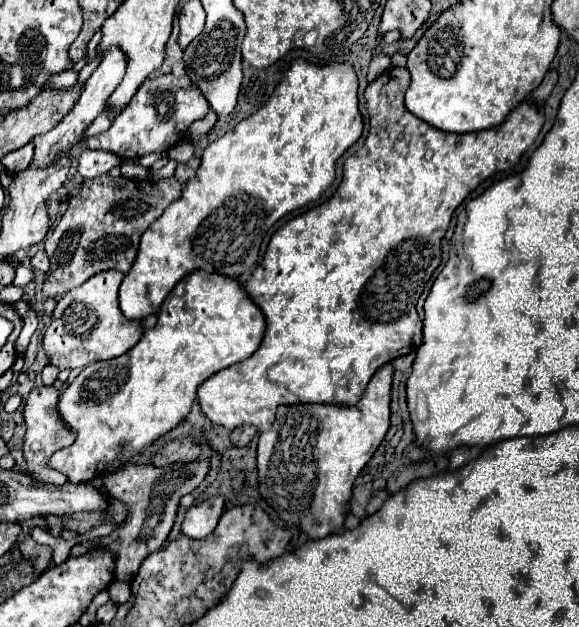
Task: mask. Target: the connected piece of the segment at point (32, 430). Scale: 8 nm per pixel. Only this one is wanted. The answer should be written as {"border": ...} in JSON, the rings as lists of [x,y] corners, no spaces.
{"border":[[[39,386],[29,394],[29,398],[23,406],[23,414],[25,414],[25,422],[27,422],[23,454],[27,460],[29,474],[35,476],[35,480],[45,482],[45,484],[65,484],[67,482],[67,478],[61,472],[51,470],[49,458],[53,456],[53,452],[57,452],[65,446],[71,446],[75,442],[75,432],[71,432],[71,428],[59,418],[57,404],[59,404],[59,392],[53,386]]]}

